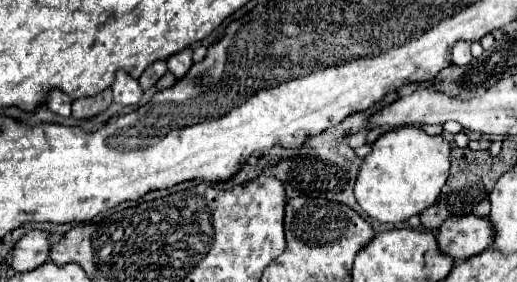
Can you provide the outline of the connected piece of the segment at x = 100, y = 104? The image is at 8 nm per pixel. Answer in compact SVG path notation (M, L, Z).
M107 88L107 90L103 90L103 92L97 94L97 96L75 100L75 102L73 102L73 116L75 116L77 120L89 120L89 118L105 112L111 102L113 102L113 98L111 98L111 88Z

